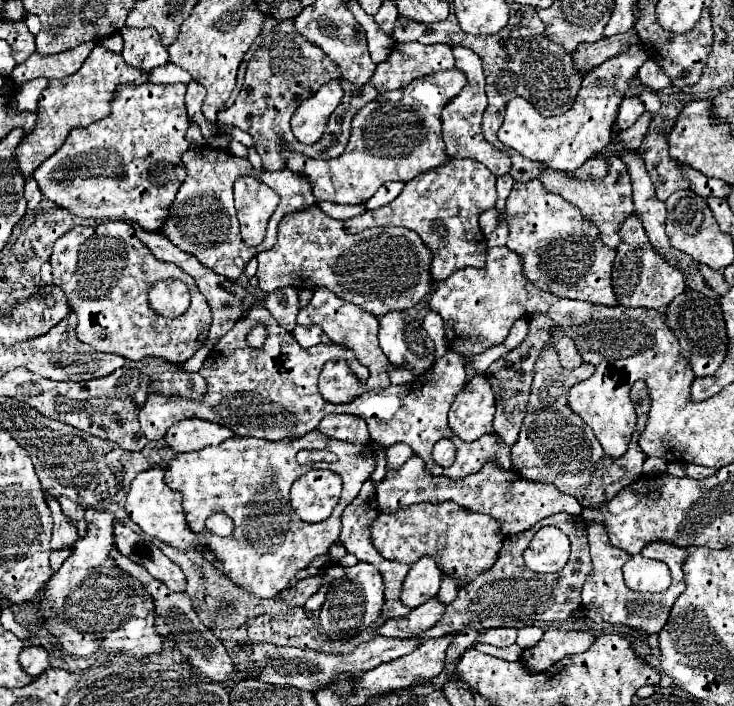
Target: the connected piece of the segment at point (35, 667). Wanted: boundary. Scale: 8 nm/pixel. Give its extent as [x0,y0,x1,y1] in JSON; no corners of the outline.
[20,646,50,676]

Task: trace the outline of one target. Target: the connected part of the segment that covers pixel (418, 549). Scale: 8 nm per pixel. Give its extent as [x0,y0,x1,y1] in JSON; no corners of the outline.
[370,500,504,586]

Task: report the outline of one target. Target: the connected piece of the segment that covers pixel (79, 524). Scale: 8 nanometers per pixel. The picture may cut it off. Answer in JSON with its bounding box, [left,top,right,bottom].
[58,496,86,536]

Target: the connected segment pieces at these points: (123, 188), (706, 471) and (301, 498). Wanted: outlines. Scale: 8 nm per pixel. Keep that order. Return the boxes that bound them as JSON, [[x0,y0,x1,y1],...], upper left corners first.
[[34,84,190,234],[684,464,716,478],[290,470,341,522]]

